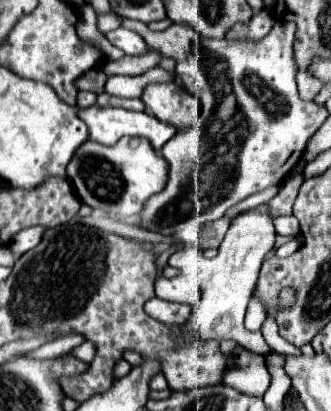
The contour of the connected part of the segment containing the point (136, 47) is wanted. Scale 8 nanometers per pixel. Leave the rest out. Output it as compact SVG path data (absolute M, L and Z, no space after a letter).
M127 28L111 30L111 32L105 34L105 38L107 38L113 46L121 48L125 54L143 54L143 52L147 50L145 40L143 40L137 32L131 32L131 30L127 30Z

